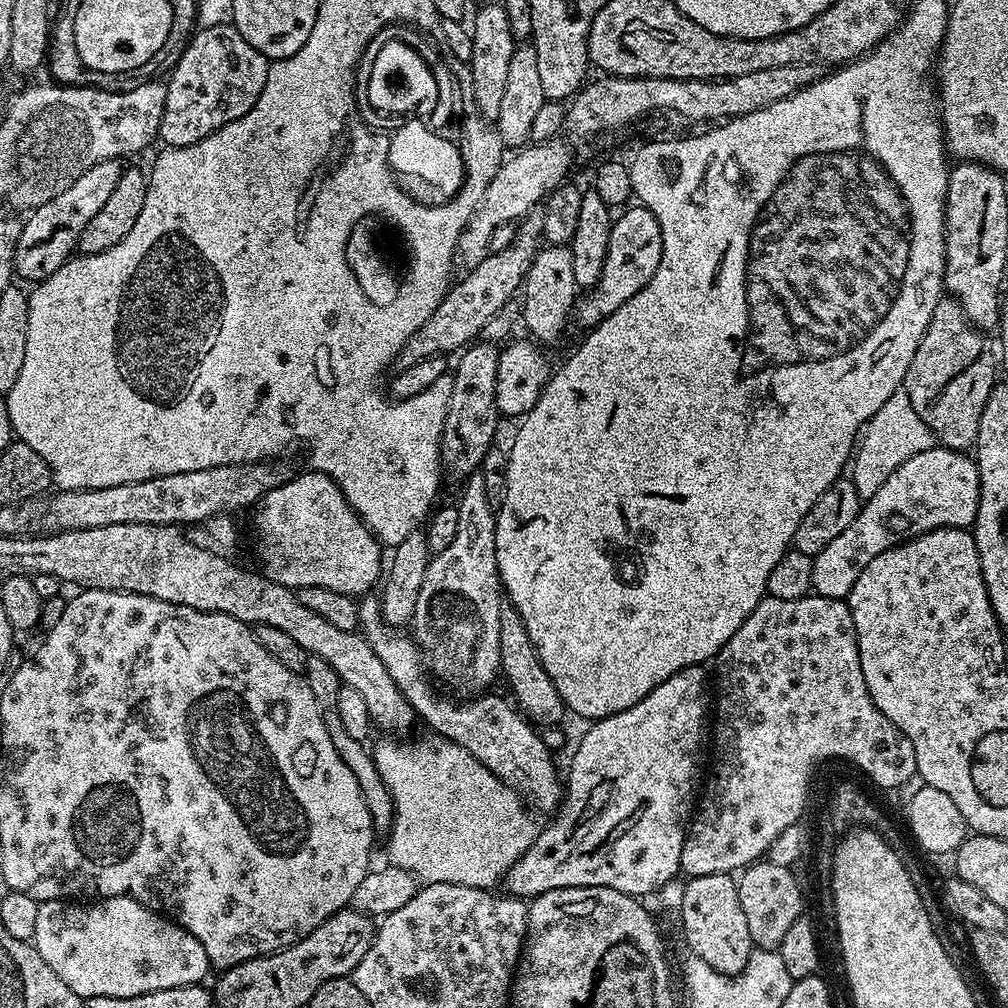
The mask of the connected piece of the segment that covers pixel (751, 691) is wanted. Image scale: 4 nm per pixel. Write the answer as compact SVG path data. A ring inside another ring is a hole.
M809 594L802 598L787 600L786 598L774 598L765 595L763 600L754 606L750 618L742 622L742 626L722 646L722 650L714 657L716 664L716 676L714 672L714 756L716 761L711 761L710 775L706 780L706 787L698 800L698 807L694 812L694 819L687 825L684 845L682 846L682 858L680 859L680 872L685 877L705 876L706 874L739 873L750 864L757 863L761 858L767 857L768 847L774 843L788 826L801 823L804 807L808 804L808 795L812 792L812 779L816 776L820 764L827 760L849 760L857 764L874 783L880 788L903 789L904 783L911 776L917 775L916 755L911 746L902 745L902 737L896 727L874 706L874 702L868 693L866 678L862 678L862 662L858 654L858 642L854 630L854 618L852 611L848 609L844 600L835 600L825 596Z

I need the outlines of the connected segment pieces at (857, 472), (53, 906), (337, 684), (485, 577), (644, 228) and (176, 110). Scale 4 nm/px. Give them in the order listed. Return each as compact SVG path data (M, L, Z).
M901 390L886 398L882 410L870 417L859 433L854 459L850 464L850 478L858 490L861 501L878 494L882 482L886 482L886 478L890 478L890 474L894 474L894 470L898 470L902 462L914 458L914 454L922 454L922 450L930 450L933 447L934 437L930 426L926 426L926 422L918 418L918 410L914 410L908 393Z
M106 896L95 902L39 901L38 919L31 943L38 954L42 954L46 966L50 966L50 970L54 970L54 974L58 974L58 978L62 978L62 982L74 990L74 994L85 998L134 998L154 990L170 990L174 986L201 983L205 979L203 976L210 972L206 950L202 950L202 942L198 942L194 934L129 896Z
M309 656L302 675L304 681L310 686L310 694L314 694L318 702L324 725L330 734L330 742L334 742L334 750L338 750L338 758L342 758L342 762L350 766L354 778L358 778L358 786L366 798L366 810L370 810L373 829L377 833L387 833L392 827L392 815L396 812L396 807L388 787L384 785L378 774L376 763L372 761L371 751L367 747L364 749L365 745L358 738L350 738L350 734L346 734L346 726L342 726L342 718L338 718L336 695L340 693L342 685L338 674L334 674L334 666L330 666L330 662L322 662L322 658Z
M473 474L463 481L462 488L464 493L455 505L458 531L454 534L454 542L450 542L446 550L435 553L426 566L414 605L410 635L426 661L427 671L471 698L487 693L496 676L498 680L502 585L494 542L496 512L486 498L486 486L480 475Z
M643 206L632 207L625 207L613 219L610 246L606 254L606 262L602 266L602 278L594 287L587 289L575 305L575 319L580 319L582 323L588 324L587 326L599 324L601 320L614 314L618 306L634 298L634 294L638 294L638 290L642 290L642 286L646 286L650 278L654 278L654 270L658 270L658 262L662 262L660 223L656 221L650 209Z
M231 23L199 29L188 40L187 48L167 77L169 80L166 80L166 102L162 110L159 139L165 140L163 143L170 148L194 146L194 142L202 142L202 138L242 118L252 109L254 102L258 102L266 86L269 67L268 57L254 50Z

